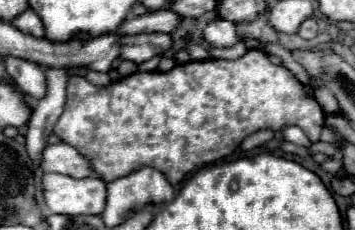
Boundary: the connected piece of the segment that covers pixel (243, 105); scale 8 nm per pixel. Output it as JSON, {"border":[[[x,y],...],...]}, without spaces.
{"border":[[[247,50],[247,54],[237,60],[191,60],[187,64],[177,64],[169,72],[133,72],[103,88],[91,84],[83,76],[70,76],[63,114],[55,122],[53,134],[59,136],[61,142],[73,146],[105,182],[123,178],[141,166],[153,166],[177,186],[193,168],[231,154],[249,134],[261,128],[283,130],[285,126],[299,126],[311,142],[317,142],[325,126],[325,114],[317,100],[305,94],[303,84],[287,68],[271,64],[263,50]]]}

